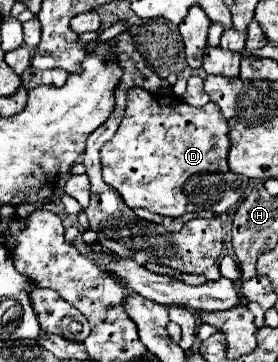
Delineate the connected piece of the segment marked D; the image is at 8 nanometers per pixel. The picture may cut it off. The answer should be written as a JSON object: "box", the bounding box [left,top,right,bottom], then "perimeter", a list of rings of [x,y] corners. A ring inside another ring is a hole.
{"box":[101,86,247,216],"perimeter":[[[135,86],[127,92],[127,108],[119,130],[101,148],[103,180],[121,194],[129,208],[147,208],[165,216],[181,216],[185,212],[201,210],[223,214],[237,204],[247,190],[247,178],[229,170],[227,154],[227,120],[213,102],[205,104],[203,108],[193,108],[177,96],[159,96]]]}

